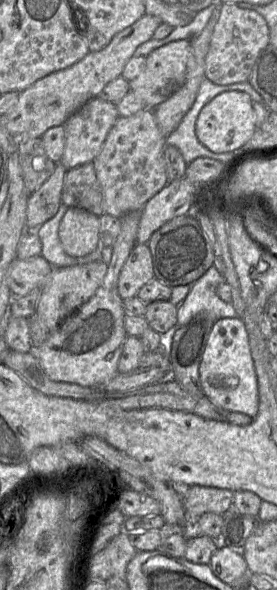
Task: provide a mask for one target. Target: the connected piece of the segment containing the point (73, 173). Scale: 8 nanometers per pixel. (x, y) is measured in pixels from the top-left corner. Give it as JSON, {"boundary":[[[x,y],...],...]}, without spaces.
{"boundary":[[[92,162],[67,171],[61,201],[67,207],[81,208],[97,217],[104,214],[103,193]]]}

